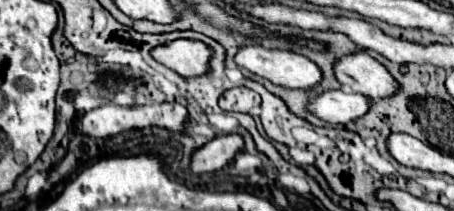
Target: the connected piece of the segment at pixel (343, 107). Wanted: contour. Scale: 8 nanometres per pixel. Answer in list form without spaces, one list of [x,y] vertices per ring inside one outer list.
[[[330,90],[308,104],[308,110],[330,124],[348,124],[370,110],[370,98],[344,90]]]

